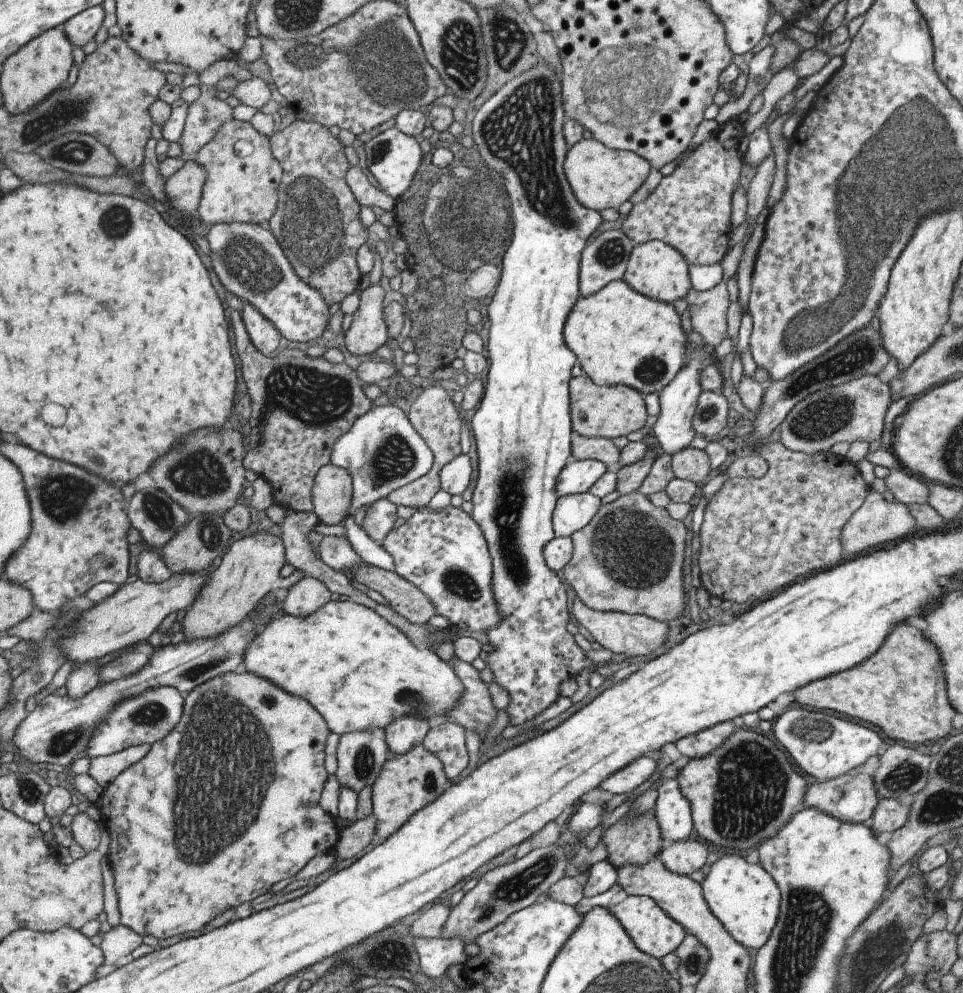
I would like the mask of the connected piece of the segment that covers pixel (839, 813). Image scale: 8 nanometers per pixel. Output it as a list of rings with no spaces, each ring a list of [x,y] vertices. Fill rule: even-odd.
[[[863,773],[854,777],[841,775],[831,780],[809,785],[803,796],[802,808],[815,808],[827,816],[833,816],[833,818],[837,818],[841,822],[849,822],[849,824],[867,824],[873,814],[873,808],[877,806],[877,800],[877,790],[875,790],[871,775]]]

